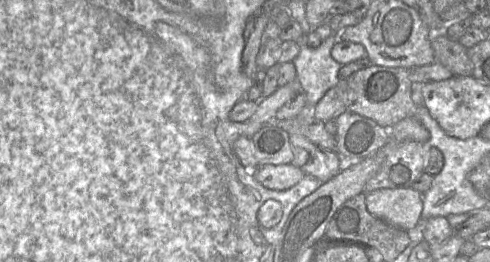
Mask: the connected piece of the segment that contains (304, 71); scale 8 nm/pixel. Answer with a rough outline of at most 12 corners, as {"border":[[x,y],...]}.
{"border":[[333,33],[317,48],[301,42],[293,63],[308,104],[340,81]]}

